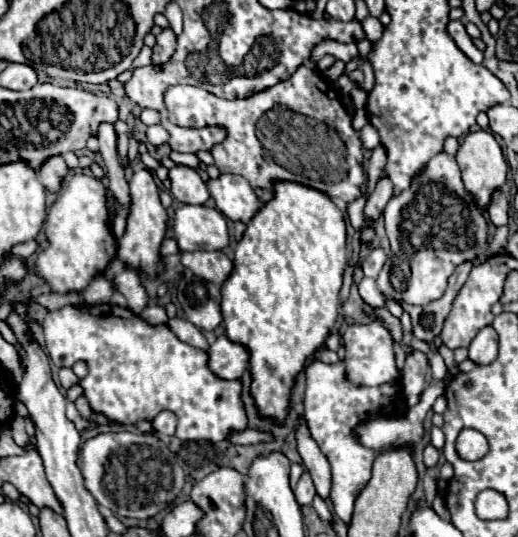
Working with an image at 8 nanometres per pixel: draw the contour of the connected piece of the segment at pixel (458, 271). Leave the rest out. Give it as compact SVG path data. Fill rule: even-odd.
M463 262L461 266L455 268L455 272L449 278L449 286L447 286L445 294L439 300L429 302L427 306L405 304L405 312L409 312L409 316L411 316L415 338L419 338L423 342L433 342L441 334L441 328L443 328L443 324L451 312L453 300L455 300L457 292L461 290L463 282L467 280L471 266L473 266L471 262Z

